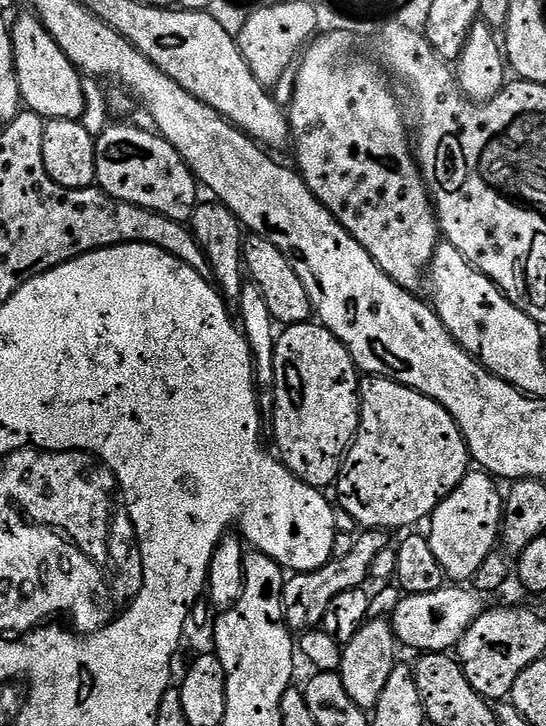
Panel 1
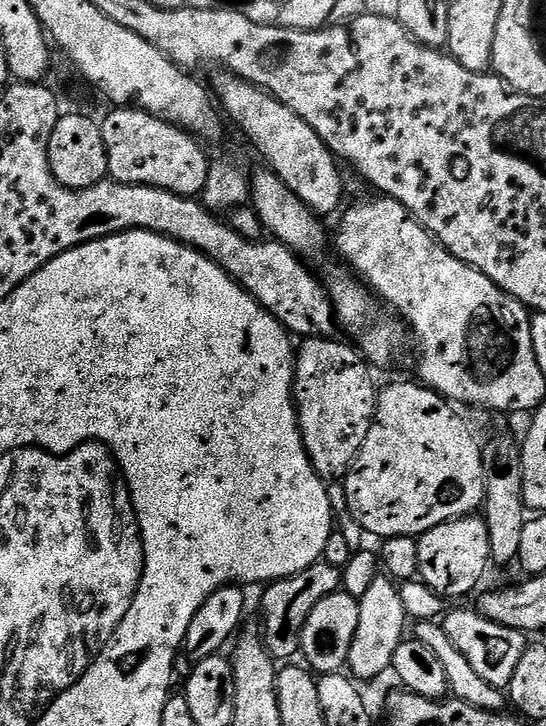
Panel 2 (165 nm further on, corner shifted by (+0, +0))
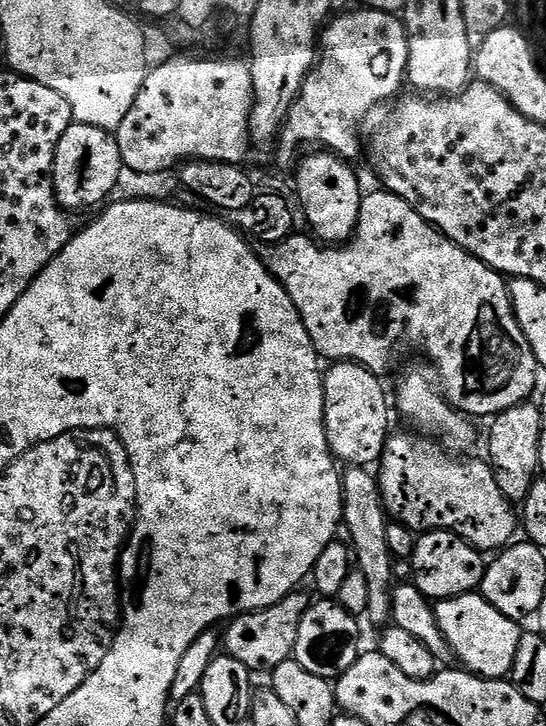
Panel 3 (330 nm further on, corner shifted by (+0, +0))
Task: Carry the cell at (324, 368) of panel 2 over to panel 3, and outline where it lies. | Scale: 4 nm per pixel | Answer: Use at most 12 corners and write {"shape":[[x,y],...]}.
{"shape":[[324,372],[326,442],[341,465],[379,465],[390,435],[385,381]]}

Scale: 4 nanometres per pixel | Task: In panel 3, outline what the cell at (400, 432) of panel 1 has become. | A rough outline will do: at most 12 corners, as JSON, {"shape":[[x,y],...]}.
{"shape":[[389,435],[385,513],[454,532],[484,554],[511,545],[513,501],[483,459]]}

